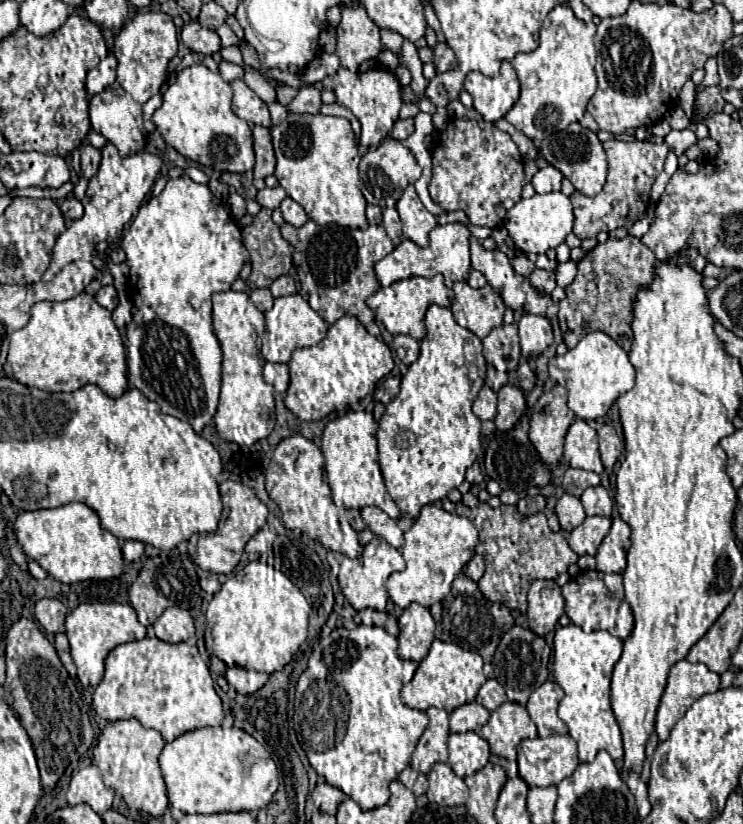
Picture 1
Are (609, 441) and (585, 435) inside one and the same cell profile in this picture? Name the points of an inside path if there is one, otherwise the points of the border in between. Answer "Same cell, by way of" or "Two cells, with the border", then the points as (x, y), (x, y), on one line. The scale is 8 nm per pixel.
Two cells, with the border (597, 431), (599, 437), (599, 452), (602, 460), (602, 465), (604, 466), (604, 475)

